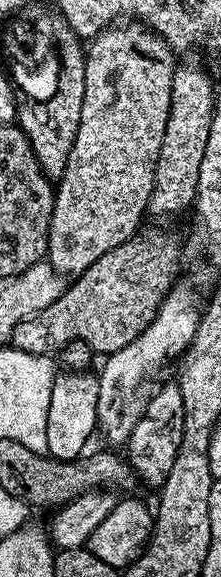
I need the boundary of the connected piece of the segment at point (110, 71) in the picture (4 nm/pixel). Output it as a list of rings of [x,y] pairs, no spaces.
[[[127,21],[122,25],[108,27],[106,31],[102,31],[86,44],[85,54],[87,57],[85,61],[85,101],[81,101],[81,125],[77,125],[77,137],[73,141],[73,149],[69,153],[69,165],[65,165],[63,178],[57,183],[55,204],[47,238],[46,258],[49,260],[51,268],[64,277],[78,276],[85,269],[89,269],[89,265],[93,265],[93,261],[100,259],[105,252],[111,250],[112,247],[121,245],[140,230],[139,222],[142,221],[143,214],[146,216],[149,211],[153,181],[155,180],[155,166],[161,149],[161,141],[165,137],[165,125],[169,121],[171,79],[175,76],[177,66],[176,54],[168,47],[167,42],[160,35],[155,34],[151,28],[143,26],[138,21]]]

